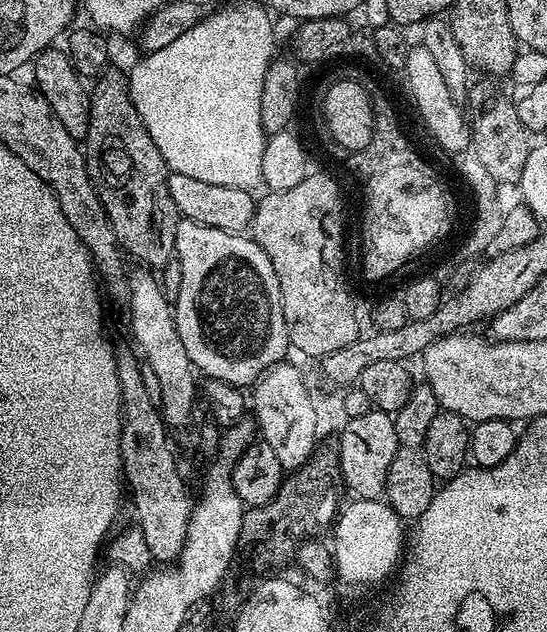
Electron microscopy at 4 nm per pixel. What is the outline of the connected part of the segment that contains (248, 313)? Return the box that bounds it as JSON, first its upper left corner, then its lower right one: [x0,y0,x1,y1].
[172,218,291,389]

